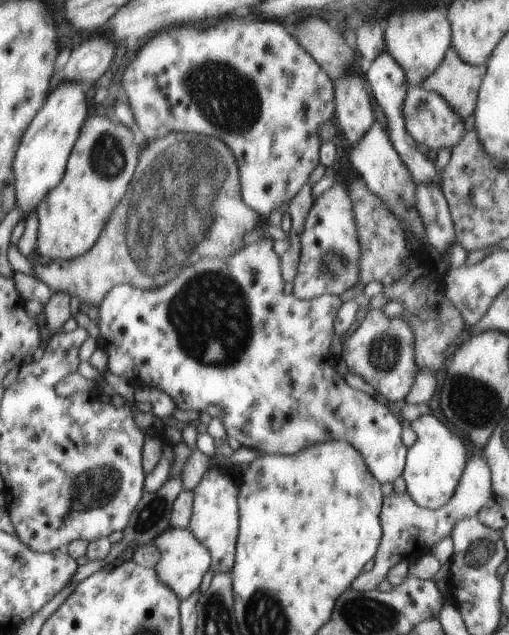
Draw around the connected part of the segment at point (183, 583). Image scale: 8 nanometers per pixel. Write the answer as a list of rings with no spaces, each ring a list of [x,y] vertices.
[[[168,528],[152,542],[161,554],[155,571],[165,585],[168,585],[182,602],[198,592],[204,574],[211,568],[210,550],[195,536],[190,528]]]

